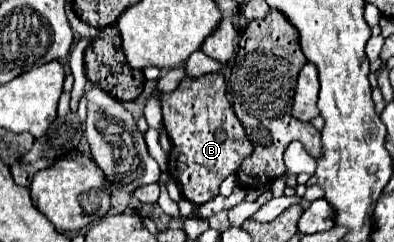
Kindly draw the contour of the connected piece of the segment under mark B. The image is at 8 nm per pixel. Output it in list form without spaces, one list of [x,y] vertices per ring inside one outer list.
[[[204,74],[200,78],[184,78],[180,86],[172,92],[160,92],[156,90],[160,104],[162,104],[162,116],[164,116],[164,128],[172,140],[172,152],[168,156],[168,174],[178,182],[182,194],[186,200],[194,204],[204,204],[218,196],[218,188],[224,178],[238,172],[238,166],[244,158],[252,156],[254,146],[246,138],[246,132],[242,124],[236,120],[236,114],[226,100],[226,82],[222,74]]]

